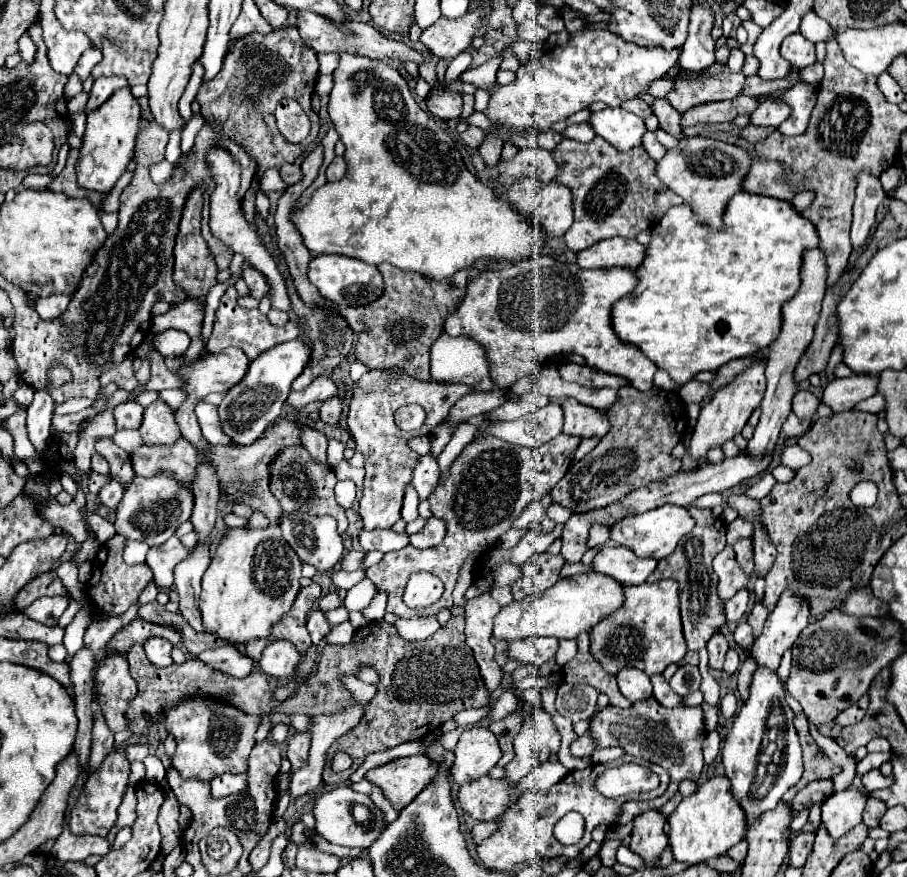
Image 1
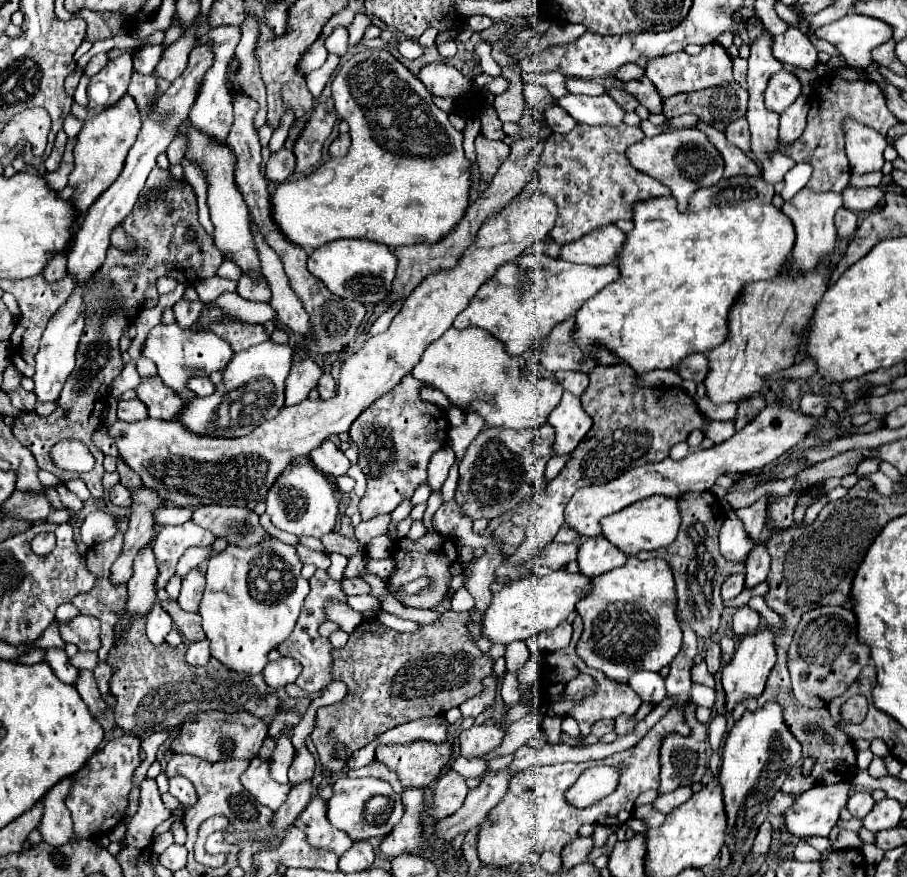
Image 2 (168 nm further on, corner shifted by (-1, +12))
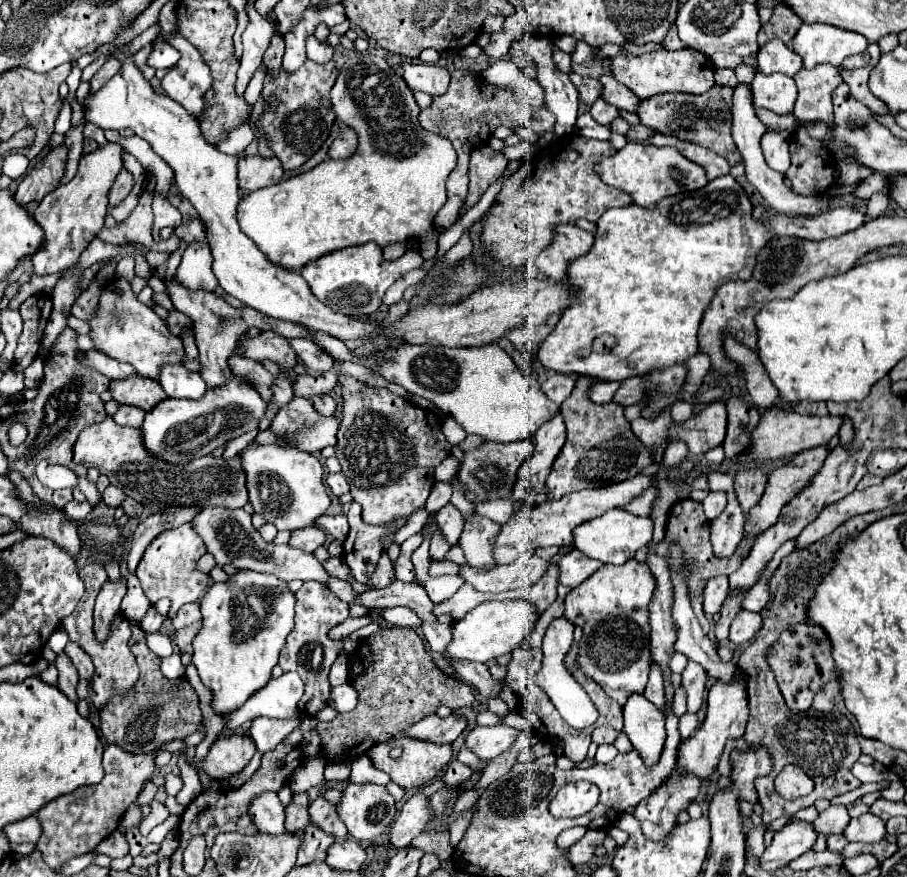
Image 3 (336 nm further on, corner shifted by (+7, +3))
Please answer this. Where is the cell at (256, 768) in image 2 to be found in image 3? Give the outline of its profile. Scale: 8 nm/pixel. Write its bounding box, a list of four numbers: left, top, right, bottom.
[248,792,284,832]

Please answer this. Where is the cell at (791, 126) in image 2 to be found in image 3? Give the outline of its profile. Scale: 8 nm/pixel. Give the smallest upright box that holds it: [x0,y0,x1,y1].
[762,130,790,172]

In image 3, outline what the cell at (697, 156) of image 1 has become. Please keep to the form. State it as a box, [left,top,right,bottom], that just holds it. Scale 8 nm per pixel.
[598,142,708,208]

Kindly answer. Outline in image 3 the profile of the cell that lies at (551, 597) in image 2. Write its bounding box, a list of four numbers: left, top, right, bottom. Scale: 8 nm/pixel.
[448,600,538,662]

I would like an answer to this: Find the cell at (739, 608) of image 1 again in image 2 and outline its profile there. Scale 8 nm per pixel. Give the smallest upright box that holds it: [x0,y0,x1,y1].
[722,573,744,599]

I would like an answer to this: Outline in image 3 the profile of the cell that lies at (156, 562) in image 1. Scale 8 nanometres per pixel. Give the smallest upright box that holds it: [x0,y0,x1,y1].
[136,524,210,610]

